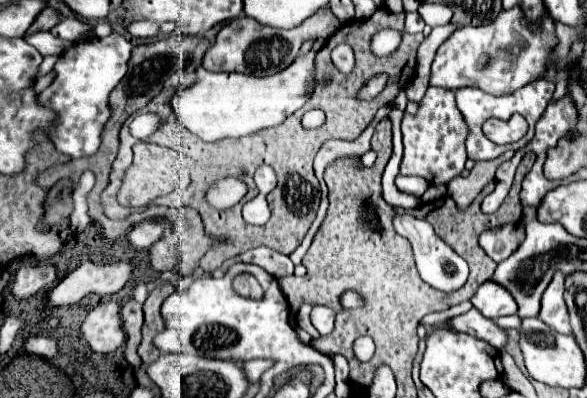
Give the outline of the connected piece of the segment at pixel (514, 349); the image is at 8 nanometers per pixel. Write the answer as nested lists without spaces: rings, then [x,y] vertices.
[[[510,329],[508,333],[510,333],[510,335],[508,335],[510,339],[508,339],[508,345],[504,347],[504,351],[508,351],[508,353],[510,353],[512,357],[514,357],[516,365],[518,365],[518,367],[522,367],[522,357],[520,357],[520,345],[518,345],[518,339],[520,339],[518,335],[520,335],[520,333],[518,333],[518,329]]]

